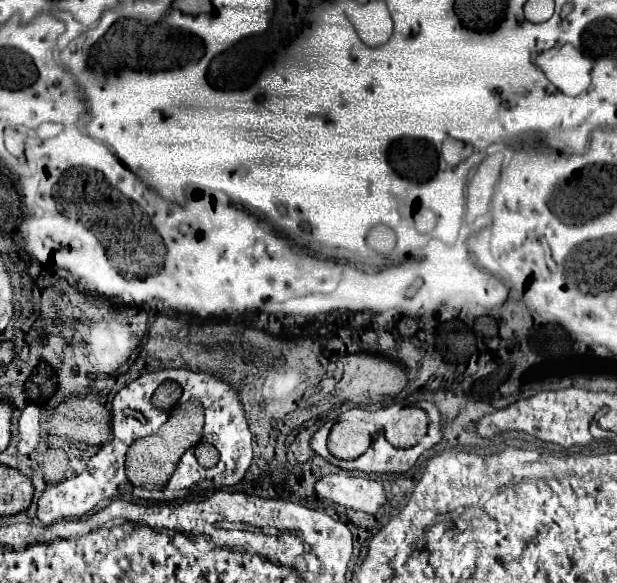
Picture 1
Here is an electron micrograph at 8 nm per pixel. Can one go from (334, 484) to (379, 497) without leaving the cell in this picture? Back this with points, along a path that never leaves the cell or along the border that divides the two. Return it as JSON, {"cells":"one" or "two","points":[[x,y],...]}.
{"cells":"one","points":[[354,495]]}

